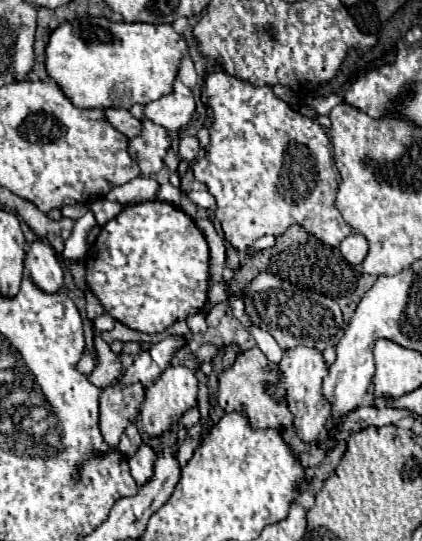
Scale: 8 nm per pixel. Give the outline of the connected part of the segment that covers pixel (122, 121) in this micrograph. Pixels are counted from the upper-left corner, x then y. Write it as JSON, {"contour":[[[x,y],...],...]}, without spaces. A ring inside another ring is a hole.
{"contour":[[[108,108],[104,110],[108,122],[120,130],[128,138],[136,138],[142,132],[142,122],[136,120],[128,110],[118,110],[118,108]]]}

